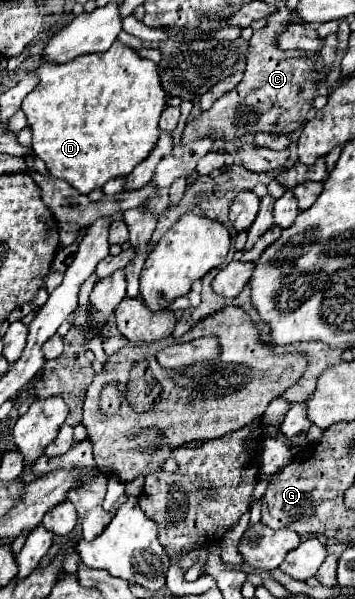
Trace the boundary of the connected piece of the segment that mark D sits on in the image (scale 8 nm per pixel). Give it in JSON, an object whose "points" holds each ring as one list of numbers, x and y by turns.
{"points":[[116,40,102,54,84,54,68,64,42,62,34,72,38,72,40,84,24,98,22,112,32,130,32,150,54,178,66,180,80,194,90,194,112,178,128,176,150,156,160,136,158,120,166,106,164,88,152,60,140,58,138,52]]}

